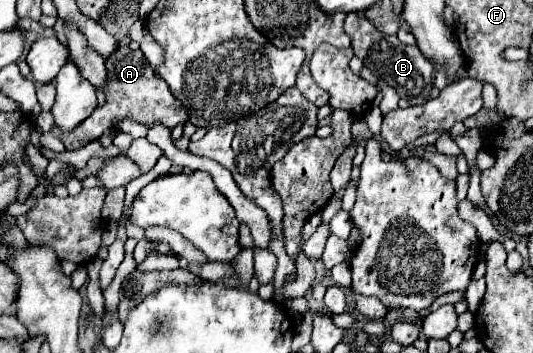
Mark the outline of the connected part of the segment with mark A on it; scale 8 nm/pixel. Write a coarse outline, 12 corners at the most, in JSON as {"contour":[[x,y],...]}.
{"contour":[[127,44],[105,60],[105,105],[69,134],[83,148],[125,118],[169,130],[187,112]]}

